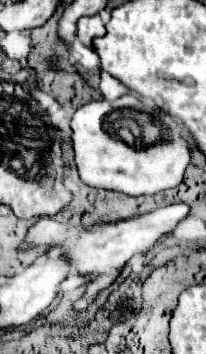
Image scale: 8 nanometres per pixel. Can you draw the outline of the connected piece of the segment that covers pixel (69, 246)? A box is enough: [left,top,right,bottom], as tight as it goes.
[19,203,189,315]

